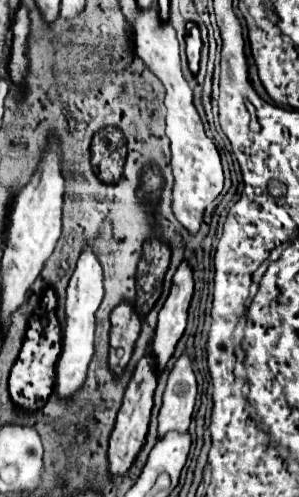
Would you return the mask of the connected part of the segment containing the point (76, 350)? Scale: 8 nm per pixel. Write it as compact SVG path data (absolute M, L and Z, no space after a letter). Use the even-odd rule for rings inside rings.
M84 249L66 289L66 327L62 339L62 353L56 363L56 385L54 385L54 391L60 401L68 401L72 393L78 393L78 389L82 389L86 381L88 365L94 357L94 329L96 329L94 313L100 307L102 295L104 295L102 267L96 255L90 249Z

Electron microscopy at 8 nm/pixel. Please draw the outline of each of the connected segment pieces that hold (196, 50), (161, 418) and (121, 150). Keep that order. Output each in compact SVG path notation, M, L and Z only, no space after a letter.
M188 22L186 24L186 57L188 57L188 63L190 63L190 71L194 75L198 75L200 47L202 47L200 31L198 31L198 27L193 22Z
M182 355L168 377L164 403L158 415L158 439L162 439L166 431L178 431L178 433L188 431L194 411L194 401L196 401L196 375L192 371L190 359Z
M116 127L98 131L92 139L92 169L102 183L114 185L122 175L126 159L126 141Z

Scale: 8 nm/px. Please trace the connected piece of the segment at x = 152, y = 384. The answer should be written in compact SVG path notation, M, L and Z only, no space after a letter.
M148 351L148 355L138 363L132 381L126 389L122 407L118 411L116 417L116 425L112 429L110 441L108 441L108 473L112 477L122 477L134 463L136 455L140 453L142 445L144 445L144 437L148 431L148 421L150 421L150 411L152 411L152 397L154 397L154 389L156 389L156 373L154 373L154 359L152 353Z

